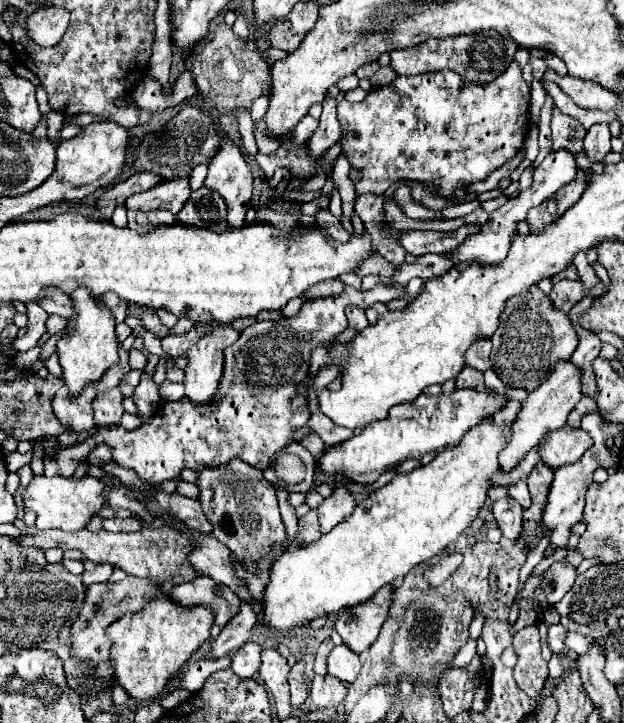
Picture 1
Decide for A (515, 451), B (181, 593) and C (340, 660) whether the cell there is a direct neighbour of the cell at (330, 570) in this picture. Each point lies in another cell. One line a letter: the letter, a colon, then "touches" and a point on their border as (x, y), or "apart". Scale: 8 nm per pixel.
A: touches (504, 447)
B: apart
C: apart

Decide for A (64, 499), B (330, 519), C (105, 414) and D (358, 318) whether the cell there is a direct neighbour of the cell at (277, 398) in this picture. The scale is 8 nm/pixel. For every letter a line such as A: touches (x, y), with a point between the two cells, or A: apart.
A: touches (57, 475)
B: apart
C: touches (109, 425)
D: touches (355, 306)

